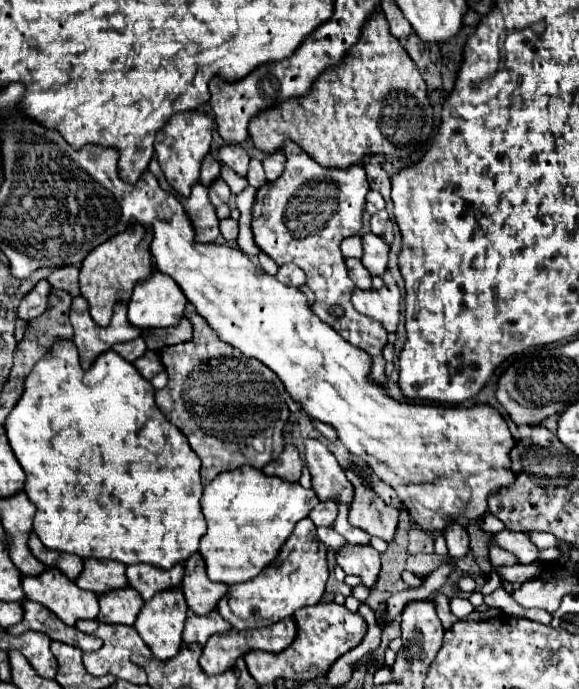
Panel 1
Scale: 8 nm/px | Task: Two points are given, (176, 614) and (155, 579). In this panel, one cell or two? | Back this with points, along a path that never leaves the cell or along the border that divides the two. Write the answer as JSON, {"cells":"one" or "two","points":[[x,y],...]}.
{"cells":"two","points":[[145,602],[149,601],[155,594],[158,594],[160,591],[167,591],[181,586]]}

